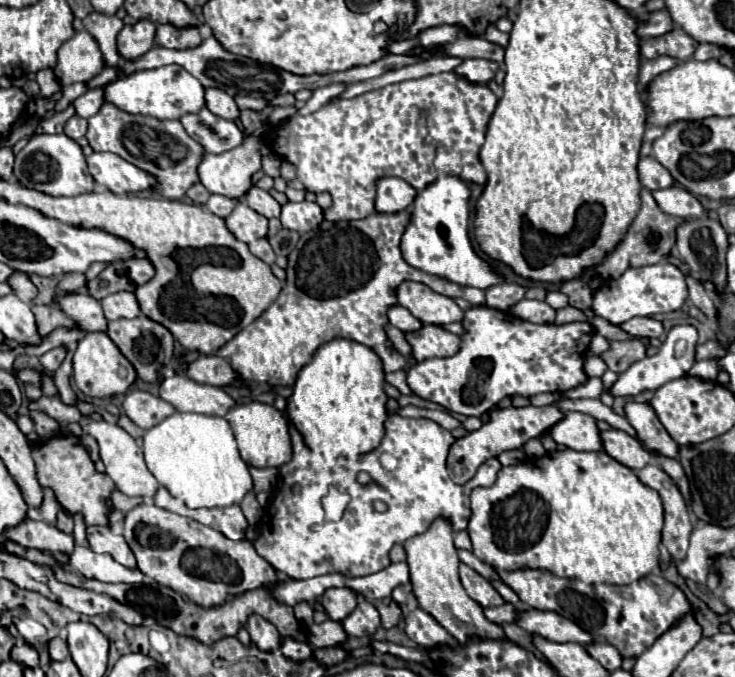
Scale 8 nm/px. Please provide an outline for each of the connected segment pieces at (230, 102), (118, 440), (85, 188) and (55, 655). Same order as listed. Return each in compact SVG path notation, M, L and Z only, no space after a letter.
M206 89L206 107L228 121L236 121L240 117L240 109L234 101L234 97L226 95L226 91L218 91L218 89Z
M88 417L80 419L80 427L84 433L92 435L98 445L100 445L100 457L106 465L106 473L112 477L112 481L116 483L116 487L128 495L128 497L154 497L158 491L158 481L154 479L154 475L148 471L144 457L142 457L142 449L136 445L136 441L118 425L114 423L106 423L106 421L94 421Z
M64 133L62 135L34 135L26 143L26 147L16 155L14 177L20 185L52 195L52 197L74 197L74 195L94 191L94 177L88 171L86 157L82 155L80 145L74 139L66 137Z
M54 637L50 643L48 643L48 651L50 651L50 657L54 661L64 661L68 657L68 645L64 639L60 637Z

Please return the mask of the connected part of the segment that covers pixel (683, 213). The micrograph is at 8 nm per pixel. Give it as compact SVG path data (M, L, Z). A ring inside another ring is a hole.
M672 185L668 189L656 189L652 191L652 197L656 199L658 207L668 215L682 219L694 219L702 215L700 201L680 185Z

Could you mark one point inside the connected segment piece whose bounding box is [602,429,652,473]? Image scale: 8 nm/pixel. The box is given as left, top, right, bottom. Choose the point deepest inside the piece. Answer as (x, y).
(619, 445)

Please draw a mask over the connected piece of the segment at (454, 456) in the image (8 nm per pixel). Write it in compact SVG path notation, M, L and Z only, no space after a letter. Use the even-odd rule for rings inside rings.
M526 405L526 407L506 407L506 409L492 409L490 411L490 421L484 423L480 429L470 431L466 437L460 437L452 443L450 453L448 453L448 473L450 479L458 485L468 483L476 469L492 459L498 457L502 451L510 451L510 449L522 449L522 445L532 439L532 437L540 437L542 433L548 433L560 419L564 419L564 413L556 407L556 405L546 405L546 407L534 407L534 405Z

